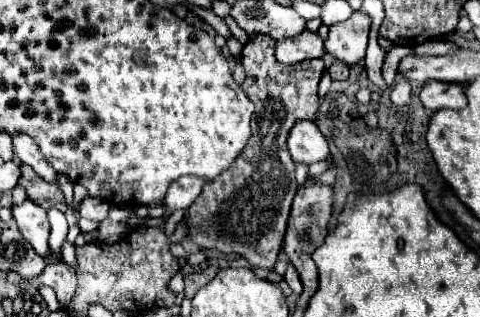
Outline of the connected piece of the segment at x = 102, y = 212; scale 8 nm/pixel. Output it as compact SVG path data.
M86 197L80 203L80 217L94 219L94 221L104 221L108 217L108 209L110 209L110 205L104 199L100 199L100 197Z

